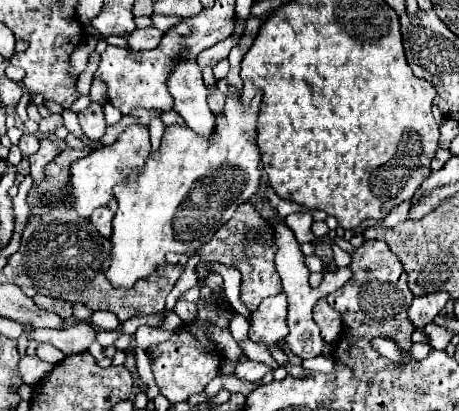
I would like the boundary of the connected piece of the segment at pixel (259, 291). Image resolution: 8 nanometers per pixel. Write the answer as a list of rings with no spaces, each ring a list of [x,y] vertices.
[[[242,203],[238,205],[234,217],[224,223],[218,233],[212,237],[210,243],[200,247],[200,257],[202,261],[198,263],[198,277],[204,277],[208,273],[206,263],[208,261],[216,261],[228,267],[238,267],[238,271],[242,273],[242,301],[244,305],[254,311],[258,309],[258,305],[270,297],[270,295],[278,295],[278,291],[282,291],[282,285],[278,281],[278,273],[274,269],[274,237],[272,237],[272,225],[270,221],[262,219],[256,211],[256,207],[252,203]]]

